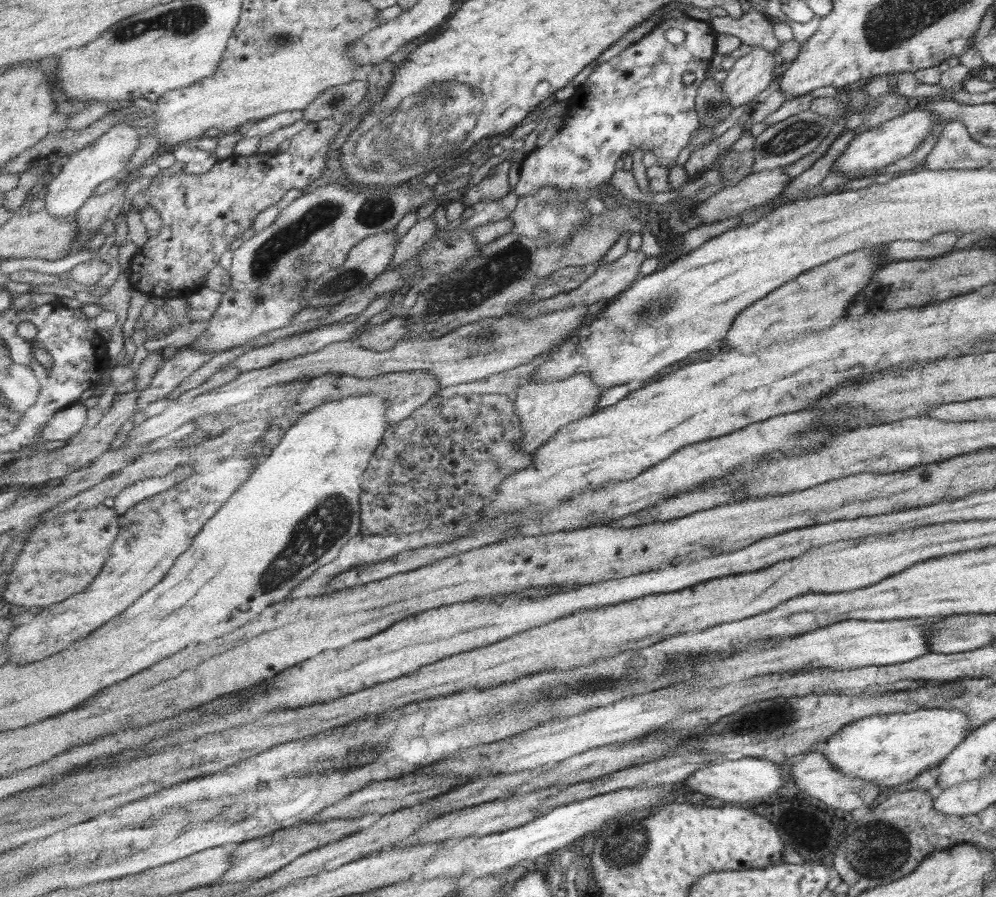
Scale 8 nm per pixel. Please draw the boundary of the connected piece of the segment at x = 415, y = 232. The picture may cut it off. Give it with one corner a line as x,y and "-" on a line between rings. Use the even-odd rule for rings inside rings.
429,215
426,219
420,222
416,222
411,227
406,235
400,239
397,244
397,250
395,250
395,258
391,260
391,265
388,270
394,270
399,268
405,261
409,261
414,256
421,252
421,249
437,232
437,222
435,222
435,216

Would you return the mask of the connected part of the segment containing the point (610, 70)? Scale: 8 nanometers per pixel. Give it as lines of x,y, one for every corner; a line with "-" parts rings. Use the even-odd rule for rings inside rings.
678,18
678,19
667,19
661,24
657,25
648,34
644,35
639,41
629,45
623,52
619,53
615,57
605,61
598,65
593,72
586,78
586,81
582,83
576,90
576,96
573,97
566,108
566,113
563,115
563,124
556,135
548,142
545,146
540,149
535,149
530,152
525,159
521,162
520,177
519,182
514,188
514,192
521,197
533,197
536,196
545,186
555,186
559,188
560,192
566,192
566,190
574,190
582,195
590,195
595,193
601,187
606,186
613,178
615,171
620,168
620,162
622,158
634,150
639,149
643,152
652,152
655,157
657,157
658,166
663,166
665,169
669,170
673,166
677,165
677,158
679,159
679,154
683,148
689,148
688,145
692,143
694,132
700,127
700,120
697,119
697,114
695,112
696,108
696,98
695,90
697,86
701,84
704,79
703,74
711,56
713,56
713,42
716,38
713,38
713,29
709,26
706,21
701,21
698,19
691,18
-
669,28
679,28
685,32
685,40
681,44
671,44
667,38
665,38
665,32
-
683,72
692,72
694,74
693,82
690,85
683,84

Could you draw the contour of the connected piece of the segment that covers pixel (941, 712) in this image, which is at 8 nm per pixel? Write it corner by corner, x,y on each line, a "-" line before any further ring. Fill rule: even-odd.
933,707
873,714
841,726
825,740
827,743
821,754
839,771
888,789
913,780
927,767
937,765
965,738
969,726
971,721
961,709

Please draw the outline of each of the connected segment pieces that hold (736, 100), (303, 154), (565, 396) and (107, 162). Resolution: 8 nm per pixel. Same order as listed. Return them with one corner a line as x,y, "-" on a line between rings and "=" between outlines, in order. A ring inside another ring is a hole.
750,46
750,52
739,57
733,63
733,66
727,71
727,76
721,84
721,90
725,94
725,100
731,104
731,109
743,106
743,104
751,108
761,96
773,88
772,83
775,78
773,67
774,58
771,52
767,52
761,46
=
333,118
309,123
305,130
299,132
290,143
289,149
283,153
259,154
256,152
251,156
237,156
232,154
224,160
216,163
210,172
203,175
186,174
183,167
181,172
171,176
158,174
153,178
144,194
131,196
131,208
142,210
152,206
162,219
162,227
158,235
150,237
146,246
137,248
130,265
129,280
134,290
138,290
148,297
170,299
188,298
199,288
203,287
209,272
219,265
223,252
234,248
242,242
243,232
251,228
259,212
267,210
276,205
290,188
301,191
315,183
326,169
326,159
329,146
334,139
340,135
341,124
=
577,374
561,382
535,384
531,381
526,386
520,386
513,397
516,414
521,418
523,426
523,450
534,455
560,428
592,416
596,412
601,393
601,388
587,374
=
121,122
101,136
95,143
88,145
81,151
74,153
63,165
61,172
49,184
45,196
46,209
51,216
69,218
76,214
96,193
100,192
105,180
115,178
131,160
133,152
139,145
139,129
131,127
131,124

